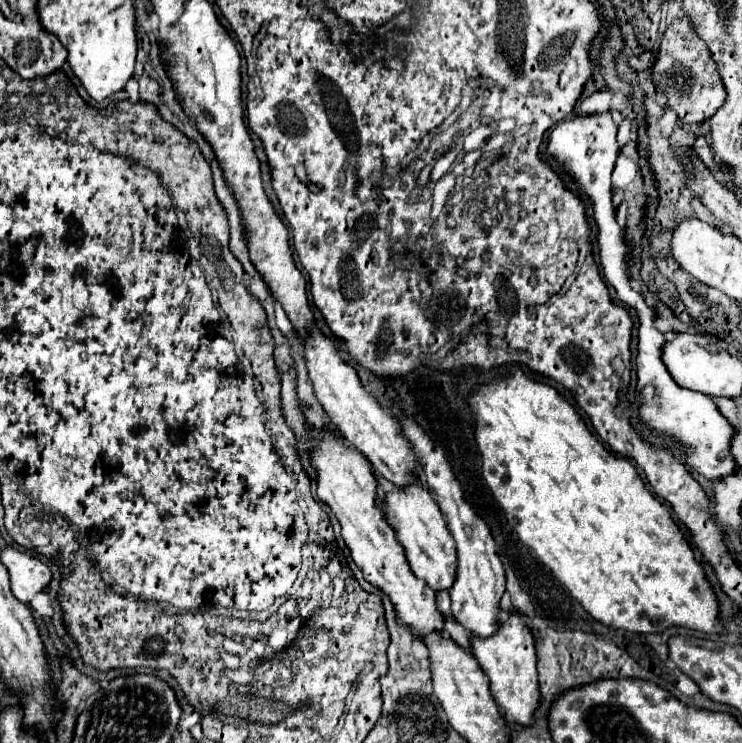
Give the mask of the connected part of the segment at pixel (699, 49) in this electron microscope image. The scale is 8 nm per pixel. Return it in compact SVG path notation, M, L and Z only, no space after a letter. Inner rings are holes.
M684 15L682 19L674 19L670 27L662 35L662 43L656 53L654 63L654 83L658 93L668 97L668 107L680 117L682 123L702 123L710 119L726 101L726 89L716 71L716 63L710 57L706 43L696 35L692 21ZM682 71L688 73L682 79Z

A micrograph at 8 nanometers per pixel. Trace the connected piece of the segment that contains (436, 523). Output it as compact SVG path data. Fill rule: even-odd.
M414 483L406 489L396 487L394 493L386 495L386 517L396 529L396 539L406 549L406 557L414 575L424 579L434 591L450 589L456 579L456 567L458 567L456 541L448 531L446 521L432 493L426 491L422 483Z

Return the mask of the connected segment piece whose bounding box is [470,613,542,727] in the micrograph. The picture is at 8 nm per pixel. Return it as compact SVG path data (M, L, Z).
M508 613L506 621L498 627L498 633L490 639L470 639L472 641L472 653L484 671L484 675L490 679L490 689L500 705L504 719L508 723L516 723L522 727L530 727L534 723L534 713L542 701L538 691L538 673L536 673L536 651L534 651L534 639L530 629L524 625L524 615Z

